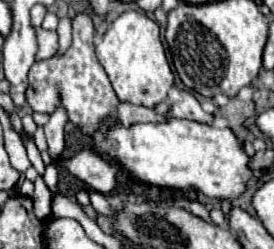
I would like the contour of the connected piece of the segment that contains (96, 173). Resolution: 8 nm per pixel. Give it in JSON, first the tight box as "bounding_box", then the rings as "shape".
{"bounding_box":[59,149,117,193],"shape":[[[83,149],[75,157],[59,161],[59,167],[71,173],[73,177],[81,179],[93,191],[109,193],[115,187],[117,167],[109,159],[95,153],[93,149]]]}

